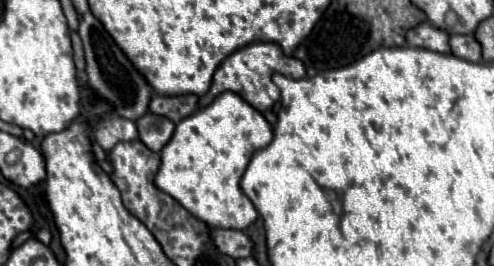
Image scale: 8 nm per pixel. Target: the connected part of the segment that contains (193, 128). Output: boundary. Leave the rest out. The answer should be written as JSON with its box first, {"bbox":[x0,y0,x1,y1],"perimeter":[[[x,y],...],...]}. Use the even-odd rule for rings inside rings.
{"bbox":[157,91,273,229],"perimeter":[[[225,91],[207,107],[177,123],[171,141],[161,151],[157,187],[177,199],[193,217],[215,229],[247,229],[259,217],[255,205],[241,191],[241,177],[249,157],[273,139],[271,123],[241,95]]]}

